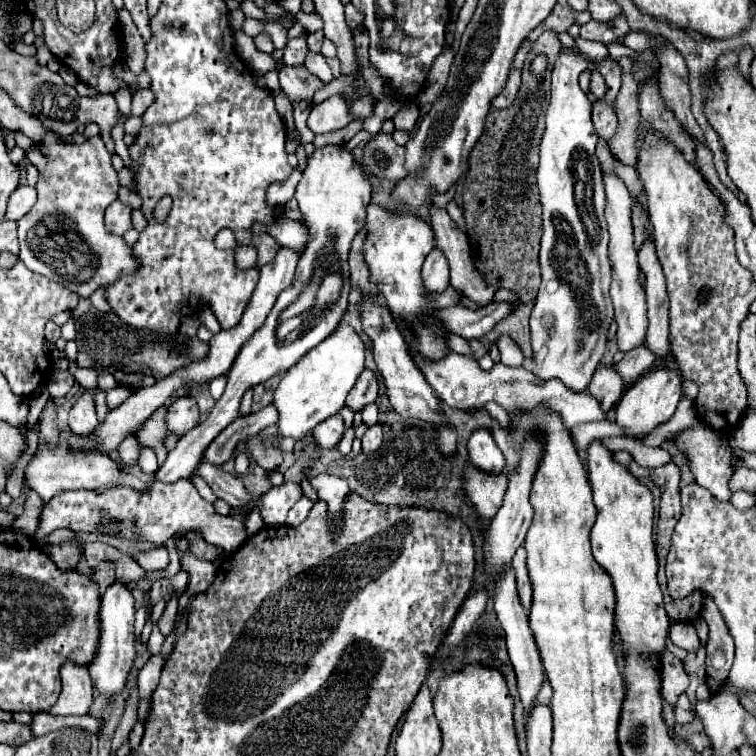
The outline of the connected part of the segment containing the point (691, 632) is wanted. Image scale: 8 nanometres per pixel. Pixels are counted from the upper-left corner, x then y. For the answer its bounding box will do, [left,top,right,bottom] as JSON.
[670,623,700,653]

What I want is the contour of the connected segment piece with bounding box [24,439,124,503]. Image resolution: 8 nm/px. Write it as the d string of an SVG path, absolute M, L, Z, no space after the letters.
M38 439L38 447L34 449L32 459L24 469L28 487L32 487L44 499L44 503L48 503L56 493L70 489L108 489L116 485L118 477L122 475L124 473L116 467L116 463L104 453L84 453L80 449L70 449L68 445L52 445L44 439Z

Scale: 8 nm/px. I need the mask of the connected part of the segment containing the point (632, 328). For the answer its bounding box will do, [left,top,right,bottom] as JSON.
[602,173,648,353]

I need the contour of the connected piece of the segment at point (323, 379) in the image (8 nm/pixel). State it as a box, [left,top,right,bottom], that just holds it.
[274,325,364,441]

